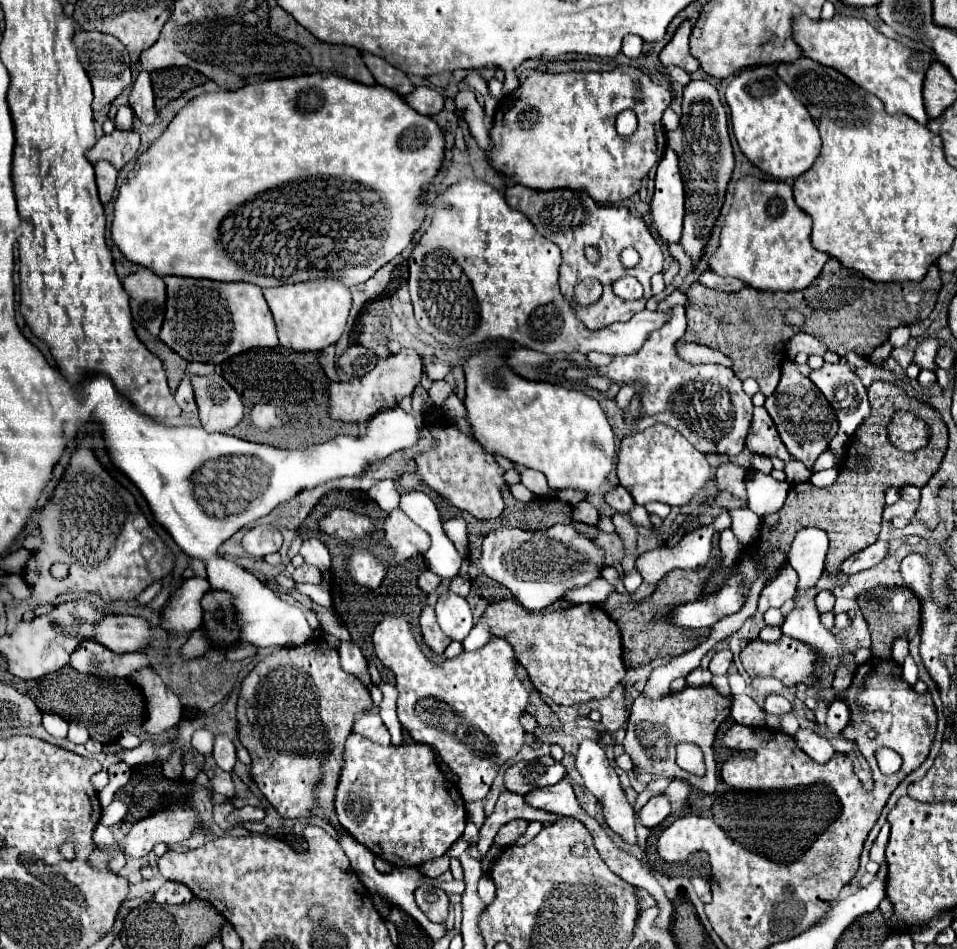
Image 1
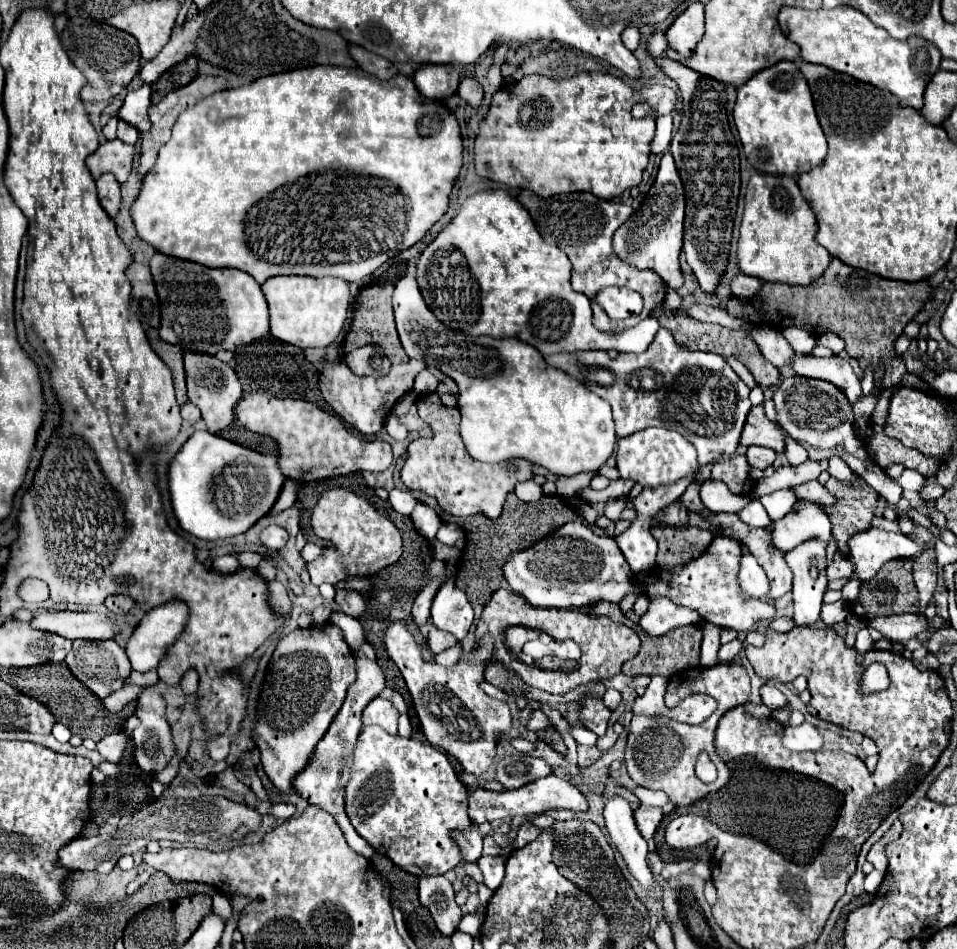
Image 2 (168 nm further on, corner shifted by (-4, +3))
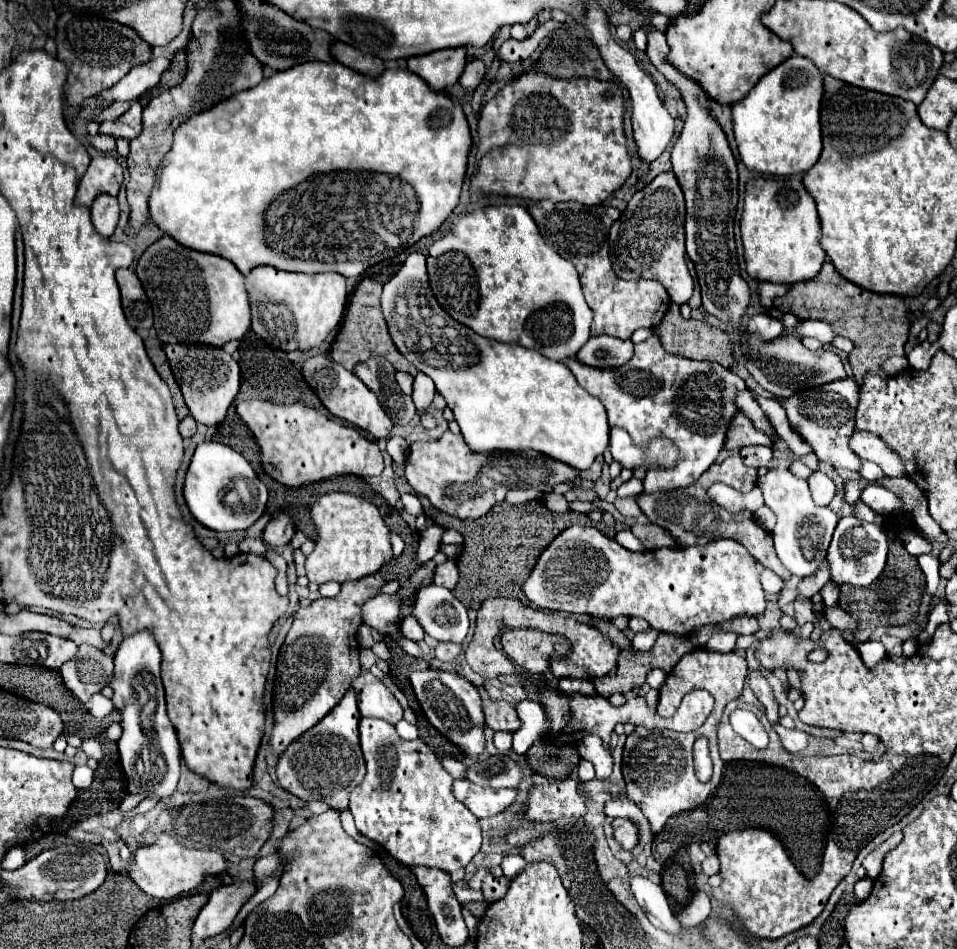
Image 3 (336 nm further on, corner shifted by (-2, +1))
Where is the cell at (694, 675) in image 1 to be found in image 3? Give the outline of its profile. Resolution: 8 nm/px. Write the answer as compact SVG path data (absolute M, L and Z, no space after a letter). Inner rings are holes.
M720 631L720 633L714 633L714 635L708 639L708 643L704 645L704 649L718 651L718 653L728 653L728 651L732 651L732 649L734 649L736 639L738 639L738 635Z

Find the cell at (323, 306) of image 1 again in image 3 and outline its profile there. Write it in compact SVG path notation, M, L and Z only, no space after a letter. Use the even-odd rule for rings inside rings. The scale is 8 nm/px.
M258 267L246 275L252 305L252 331L284 351L320 347L338 327L346 309L346 279L338 273L288 273L274 267Z

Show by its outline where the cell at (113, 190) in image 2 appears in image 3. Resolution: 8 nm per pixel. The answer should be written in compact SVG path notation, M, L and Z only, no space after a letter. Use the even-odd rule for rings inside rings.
M98 195L90 207L92 211L92 223L96 227L98 233L102 233L104 237L110 237L116 229L116 223L118 223L118 199L112 197L112 195Z

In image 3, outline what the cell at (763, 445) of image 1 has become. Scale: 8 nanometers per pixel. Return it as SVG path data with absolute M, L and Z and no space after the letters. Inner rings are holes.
M738 413L730 423L730 433L726 433L726 449L742 449L748 445L766 445L772 447L772 439L754 427L754 423L744 415Z

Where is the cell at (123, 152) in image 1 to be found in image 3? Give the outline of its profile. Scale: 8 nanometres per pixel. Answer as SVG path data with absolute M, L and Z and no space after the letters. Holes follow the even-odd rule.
M98 153L96 157L92 157L92 163L88 165L80 181L76 203L90 207L100 193L118 195L120 185L124 181L122 173L124 169L112 153Z

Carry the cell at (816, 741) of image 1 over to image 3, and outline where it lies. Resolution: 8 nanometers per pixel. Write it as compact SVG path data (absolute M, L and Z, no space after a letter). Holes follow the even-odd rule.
M776 725L776 733L780 737L782 747L788 753L800 753L808 745L808 739L810 739L808 733L798 731L798 729L784 729L782 725Z

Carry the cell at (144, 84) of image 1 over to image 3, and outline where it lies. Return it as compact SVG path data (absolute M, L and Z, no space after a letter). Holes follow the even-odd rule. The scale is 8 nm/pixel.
M134 101L132 107L122 117L100 123L100 133L112 137L124 137L124 139L138 137L138 133L142 133L142 105Z

